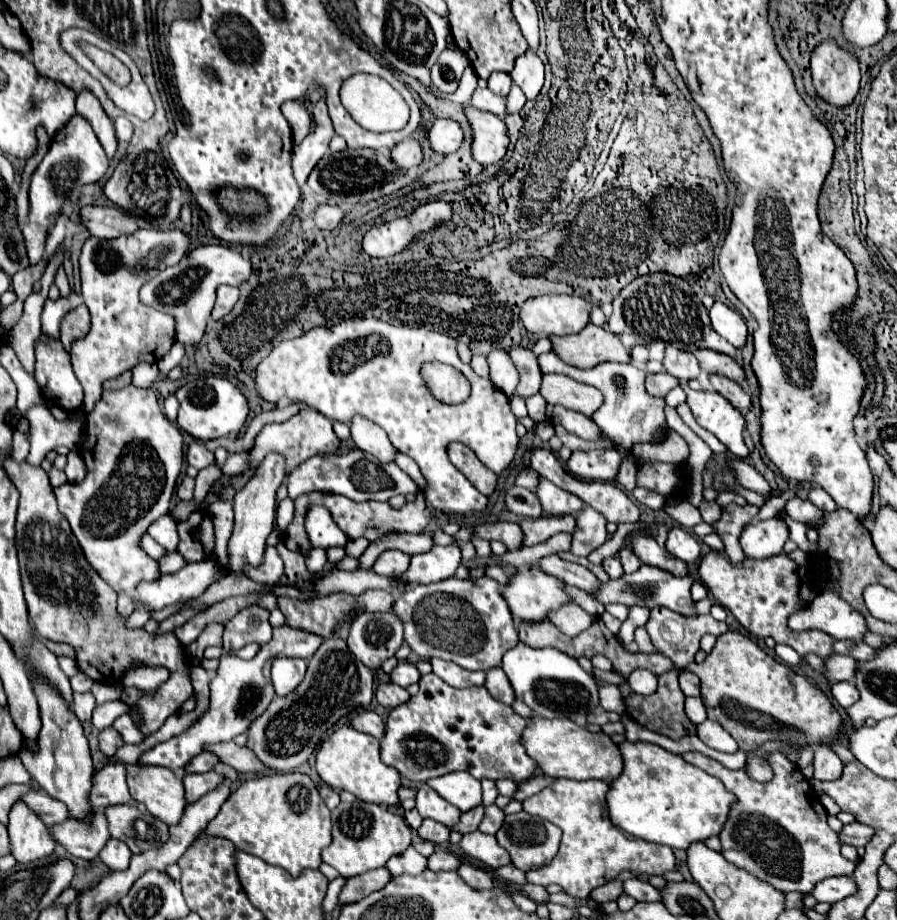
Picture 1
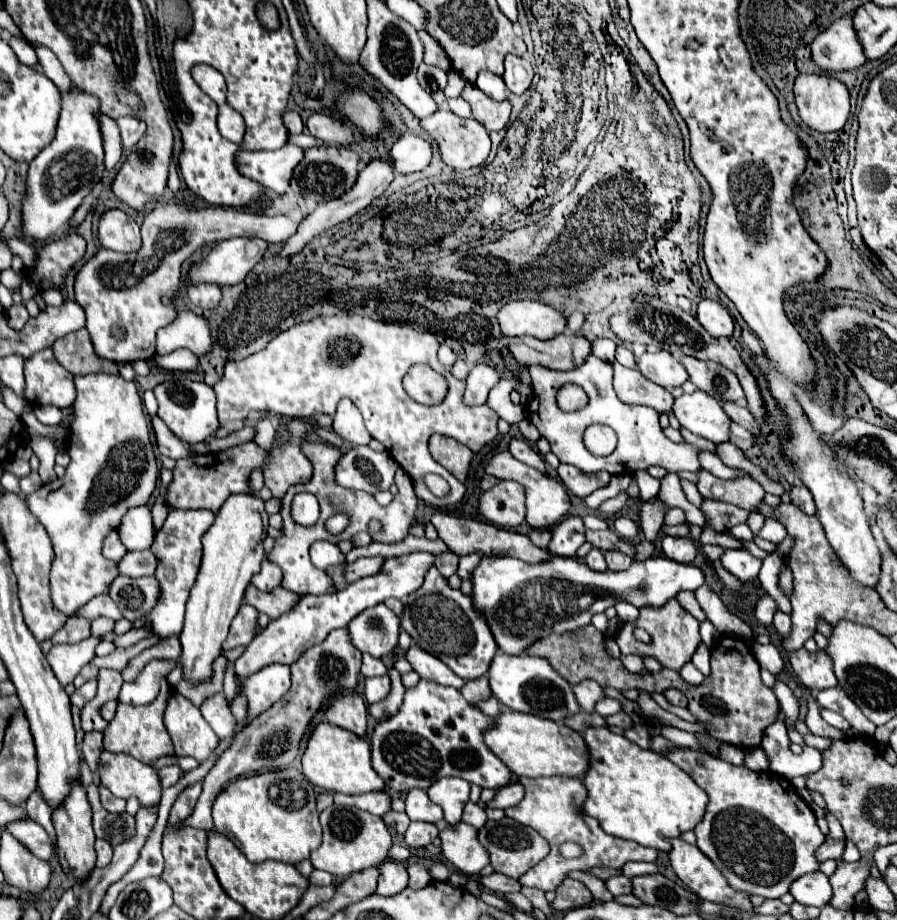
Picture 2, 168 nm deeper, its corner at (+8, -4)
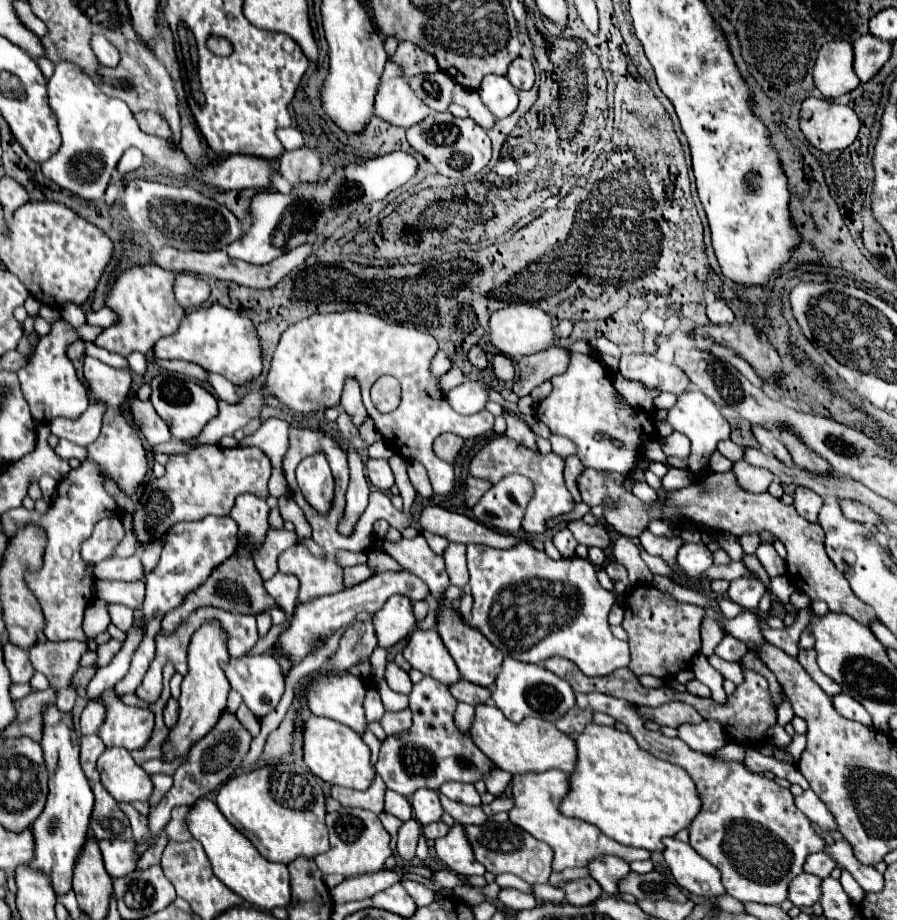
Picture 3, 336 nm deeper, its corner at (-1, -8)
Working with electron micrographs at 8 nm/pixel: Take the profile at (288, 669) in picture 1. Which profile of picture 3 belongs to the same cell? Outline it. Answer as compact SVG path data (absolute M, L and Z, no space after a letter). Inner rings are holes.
M254 655L254 657L240 657L240 659L230 659L230 665L224 669L226 677L232 685L234 691L238 691L244 699L244 705L258 717L266 717L276 709L284 695L284 671L276 663L272 655Z

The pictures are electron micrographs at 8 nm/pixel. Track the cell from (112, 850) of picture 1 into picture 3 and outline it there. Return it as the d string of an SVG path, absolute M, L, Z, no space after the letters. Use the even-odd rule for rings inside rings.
M100 841L106 871L112 879L124 877L134 871L136 855L134 841Z

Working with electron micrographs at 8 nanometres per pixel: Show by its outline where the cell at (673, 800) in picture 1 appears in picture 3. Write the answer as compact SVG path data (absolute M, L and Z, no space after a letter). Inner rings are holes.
M590 723L576 737L576 747L576 771L570 775L570 791L560 809L564 815L598 825L604 835L622 845L664 851L662 839L688 829L700 813L702 797L688 773L652 757L630 733Z

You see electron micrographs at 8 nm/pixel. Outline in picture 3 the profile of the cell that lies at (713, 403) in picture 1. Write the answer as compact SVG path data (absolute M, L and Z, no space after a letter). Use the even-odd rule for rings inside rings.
M686 391L678 397L678 403L668 411L668 423L672 425L672 429L684 433L690 441L692 441L692 453L688 457L688 465L692 473L698 473L702 469L708 467L706 463L706 455L710 455L718 441L730 439L730 425L728 421L722 417L722 413L718 411L718 407L714 405L712 399L708 399L702 391Z

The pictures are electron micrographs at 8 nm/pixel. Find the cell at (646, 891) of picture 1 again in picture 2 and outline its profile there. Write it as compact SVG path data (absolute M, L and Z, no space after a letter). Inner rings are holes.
M625 875L609 877L609 879L605 881L605 887L609 889L609 893L611 893L613 897L623 895L623 893L631 893L631 881L629 881Z

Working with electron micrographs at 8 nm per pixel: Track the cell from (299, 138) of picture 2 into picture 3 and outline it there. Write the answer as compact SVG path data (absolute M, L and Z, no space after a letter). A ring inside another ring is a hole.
M288 127L288 129L280 129L278 133L282 137L282 145L286 151L294 151L306 145L306 135L298 129L298 127Z

